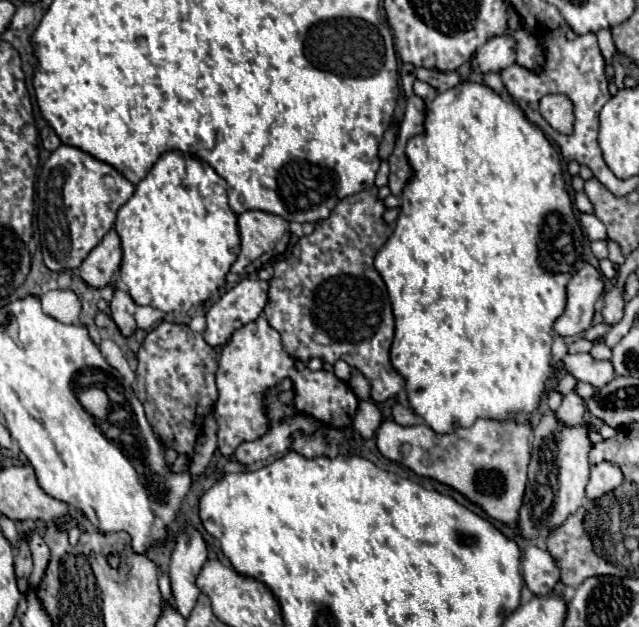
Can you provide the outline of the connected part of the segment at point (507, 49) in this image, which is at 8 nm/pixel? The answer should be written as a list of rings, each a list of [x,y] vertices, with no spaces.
[[[512,36],[490,38],[474,56],[474,68],[480,72],[500,72],[516,60],[516,40]]]

